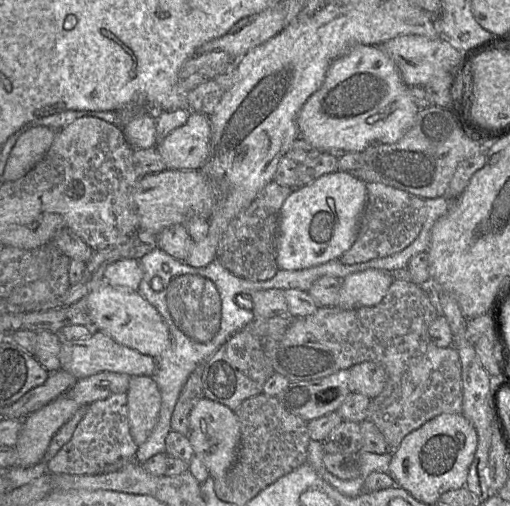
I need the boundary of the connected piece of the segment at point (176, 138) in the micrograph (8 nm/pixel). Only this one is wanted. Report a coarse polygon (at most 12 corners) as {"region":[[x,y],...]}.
{"region":[[209,117],[186,123],[155,148],[169,170],[201,170]]}

